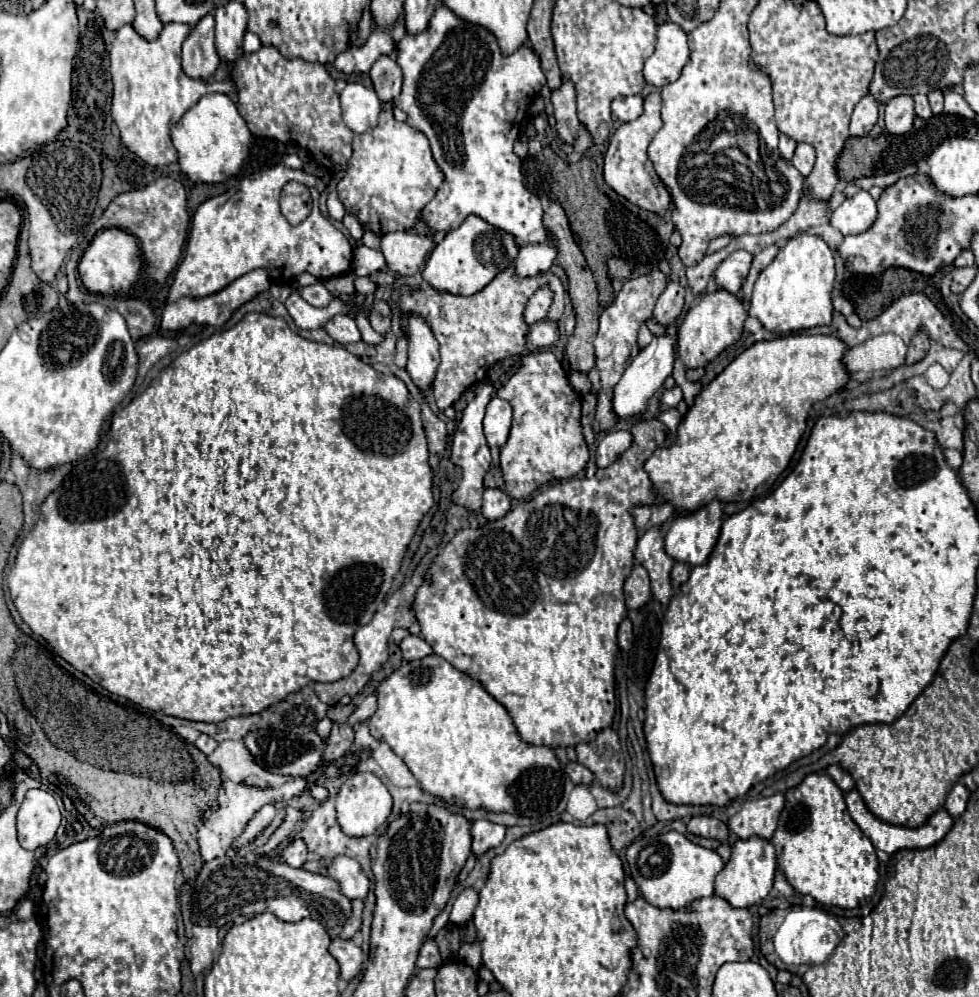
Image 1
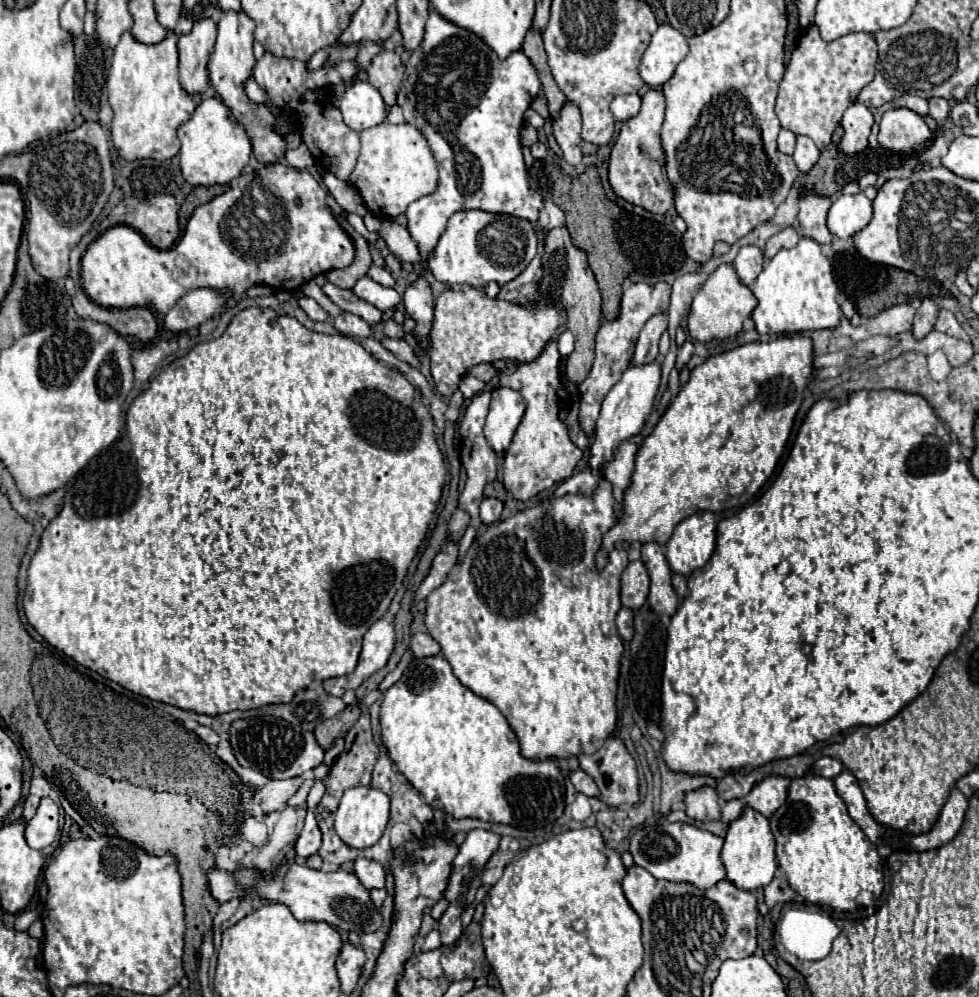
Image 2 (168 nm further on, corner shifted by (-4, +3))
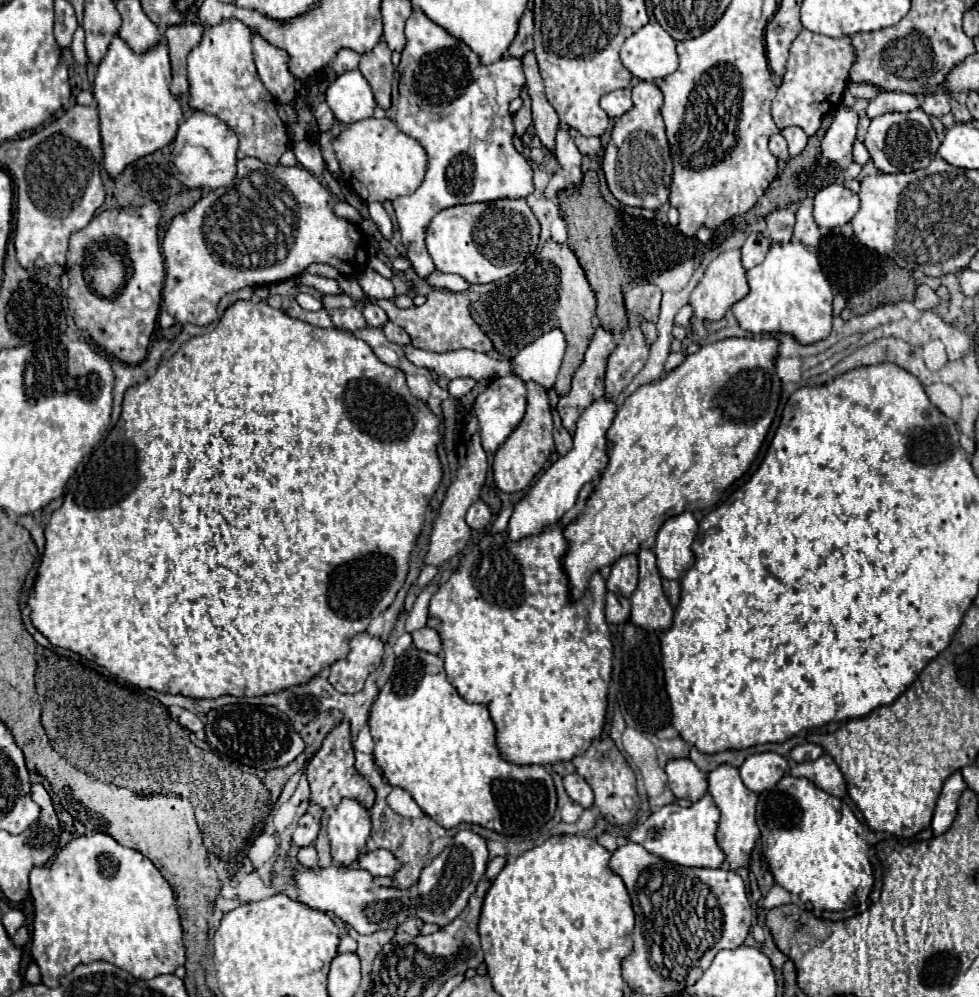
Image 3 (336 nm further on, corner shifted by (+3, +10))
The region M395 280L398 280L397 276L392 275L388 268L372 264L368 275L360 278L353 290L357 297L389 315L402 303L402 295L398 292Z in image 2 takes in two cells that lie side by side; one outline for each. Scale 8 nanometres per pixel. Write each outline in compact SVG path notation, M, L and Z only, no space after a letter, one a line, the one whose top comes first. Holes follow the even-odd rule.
M372 264L369 268L368 276L378 284L382 284L385 287L398 286L398 283L395 283L395 280L398 280L397 276L392 275L392 272L390 272L386 267L384 268L383 266Z
M368 275L360 278L353 290L357 297L370 302L385 315L396 311L402 303L402 295L399 294L397 287L385 287L372 280Z

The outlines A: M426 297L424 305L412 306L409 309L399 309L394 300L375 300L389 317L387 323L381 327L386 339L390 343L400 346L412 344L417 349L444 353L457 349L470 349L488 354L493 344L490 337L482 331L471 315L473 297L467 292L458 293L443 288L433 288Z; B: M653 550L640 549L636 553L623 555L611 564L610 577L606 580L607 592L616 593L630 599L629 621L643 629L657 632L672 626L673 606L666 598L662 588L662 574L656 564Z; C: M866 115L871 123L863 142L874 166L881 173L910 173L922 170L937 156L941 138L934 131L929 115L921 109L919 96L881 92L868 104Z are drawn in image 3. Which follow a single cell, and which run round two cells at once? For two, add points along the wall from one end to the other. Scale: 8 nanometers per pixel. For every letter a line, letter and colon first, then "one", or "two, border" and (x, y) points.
A: two, border (389, 320), (397, 324), (407, 334), (410, 343)
B: two, border (636, 553), (638, 582), (630, 597)
C: two, border (920, 108), (884, 112), (870, 119)

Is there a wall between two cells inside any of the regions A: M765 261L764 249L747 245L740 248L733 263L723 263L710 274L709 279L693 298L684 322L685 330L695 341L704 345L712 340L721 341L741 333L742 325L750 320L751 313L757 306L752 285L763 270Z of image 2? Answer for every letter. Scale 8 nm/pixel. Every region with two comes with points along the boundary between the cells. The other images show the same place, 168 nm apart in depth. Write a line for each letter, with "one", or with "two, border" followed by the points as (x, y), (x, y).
A: two, border (732, 263), (738, 278), (751, 287)

